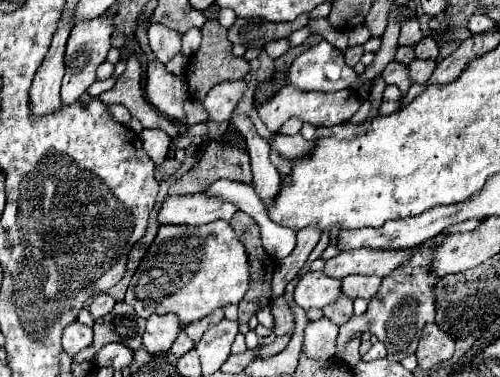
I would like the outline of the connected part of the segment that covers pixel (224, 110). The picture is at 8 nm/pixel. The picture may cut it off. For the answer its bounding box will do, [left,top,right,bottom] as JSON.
[202,80,248,122]

